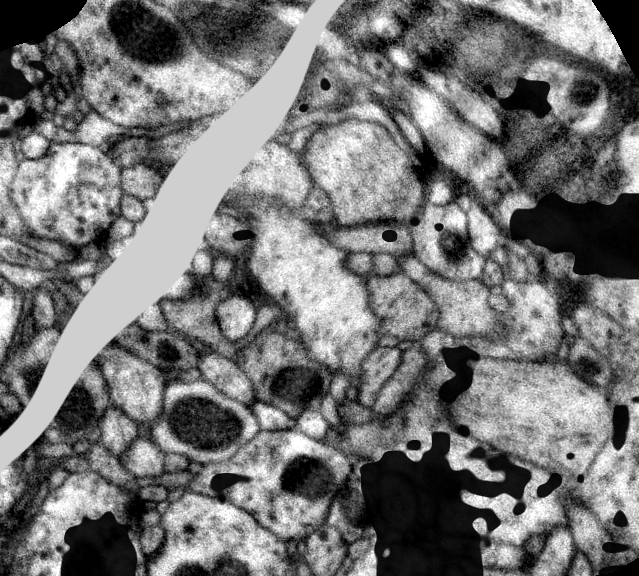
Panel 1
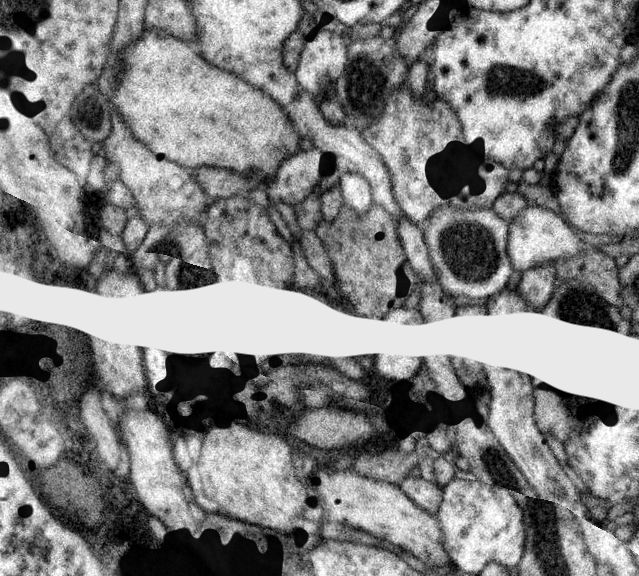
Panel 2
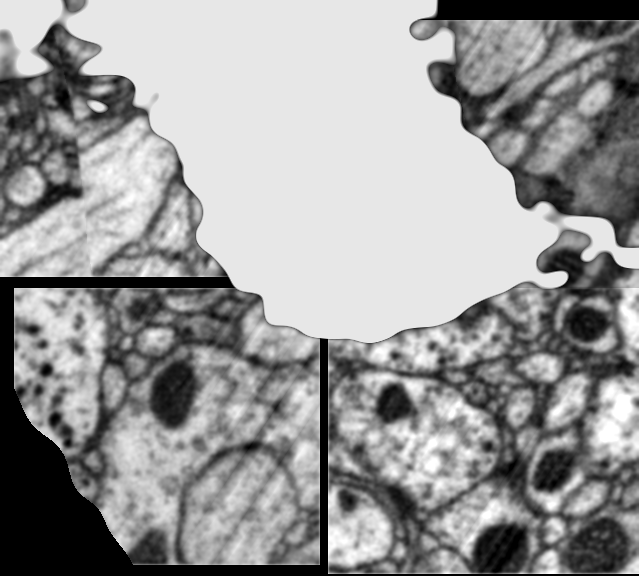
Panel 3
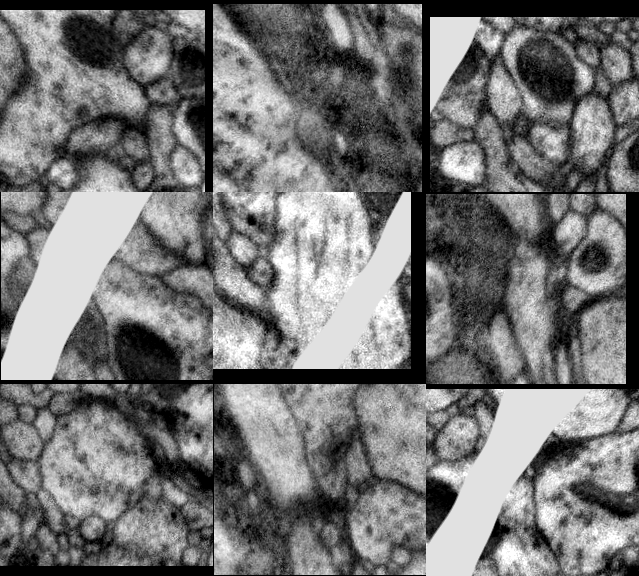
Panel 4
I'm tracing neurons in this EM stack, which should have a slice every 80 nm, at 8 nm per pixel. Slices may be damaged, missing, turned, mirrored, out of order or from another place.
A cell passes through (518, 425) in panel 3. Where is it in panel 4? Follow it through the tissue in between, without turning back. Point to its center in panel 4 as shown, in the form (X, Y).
(617, 62)

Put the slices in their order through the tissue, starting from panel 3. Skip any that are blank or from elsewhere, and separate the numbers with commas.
3, 4, 1, 2

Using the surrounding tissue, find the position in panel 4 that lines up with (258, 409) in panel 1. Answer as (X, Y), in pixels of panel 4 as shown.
(493, 65)

